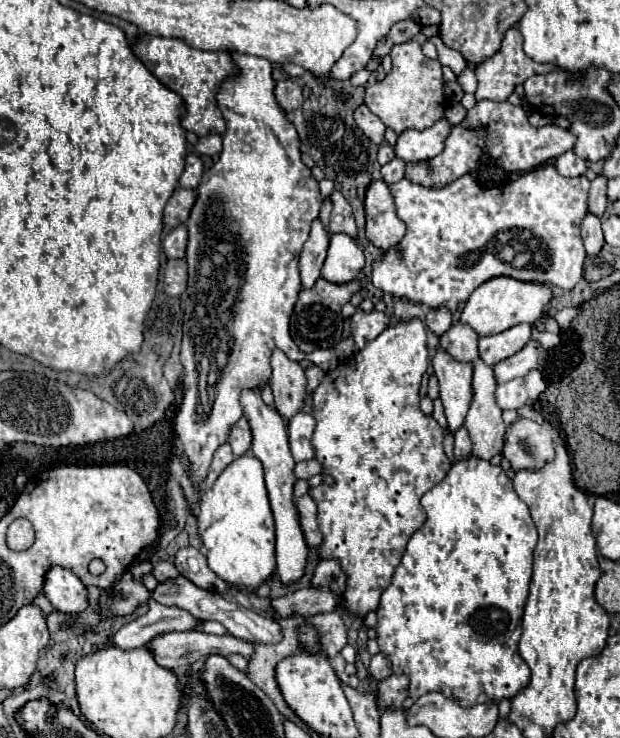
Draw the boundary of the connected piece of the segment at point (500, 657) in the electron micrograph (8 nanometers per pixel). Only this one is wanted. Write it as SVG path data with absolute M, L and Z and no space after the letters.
M469 457L465 461L453 463L447 477L423 495L421 505L427 511L427 521L409 539L407 551L405 551L399 567L395 569L391 585L383 593L381 607L377 609L377 643L379 643L379 649L387 657L391 673L405 675L409 679L409 697L413 697L413 699L419 699L427 691L439 691L445 697L455 699L463 707L471 707L471 705L477 705L477 703L489 703L489 701L499 703L501 699L513 699L521 689L525 689L529 685L529 677L531 677L527 663L521 659L521 655L517 651L519 639L511 639L513 631L521 625L523 607L525 607L527 591L529 591L529 583L531 583L533 551L535 551L535 545L537 545L537 529L535 529L535 523L531 519L529 507L527 507L525 501L519 499L511 479L505 475L505 471L501 467L495 467L489 461L483 461L483 459L477 459L477 457Z

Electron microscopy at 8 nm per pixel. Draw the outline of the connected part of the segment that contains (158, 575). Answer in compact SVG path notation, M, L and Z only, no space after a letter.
M161 559L161 561L157 561L157 563L155 563L155 567L153 567L153 575L155 575L155 579L157 579L157 581L163 581L163 579L171 579L171 577L179 575L179 571L175 569L175 565L173 565L173 563L169 563L169 561Z

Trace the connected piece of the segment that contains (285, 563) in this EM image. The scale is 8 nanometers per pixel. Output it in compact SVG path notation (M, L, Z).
M253 389L241 391L241 407L251 427L251 437L253 437L251 453L263 463L263 471L265 471L265 485L269 491L269 501L271 501L273 517L275 517L275 529L277 529L277 571L281 575L281 581L289 585L303 575L305 561L307 561L307 543L299 527L299 517L297 517L295 503L293 503L293 483L295 483L293 465L295 461L289 451L285 421L277 413L277 409L273 405L265 405L261 395Z

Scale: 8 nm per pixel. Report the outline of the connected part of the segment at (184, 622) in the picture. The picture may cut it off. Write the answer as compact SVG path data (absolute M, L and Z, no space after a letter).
M151 603L147 615L137 617L135 621L127 623L113 635L113 643L123 649L143 647L157 635L171 631L193 631L201 623L203 623L201 619L193 617L191 613L179 607L159 607L159 603Z

